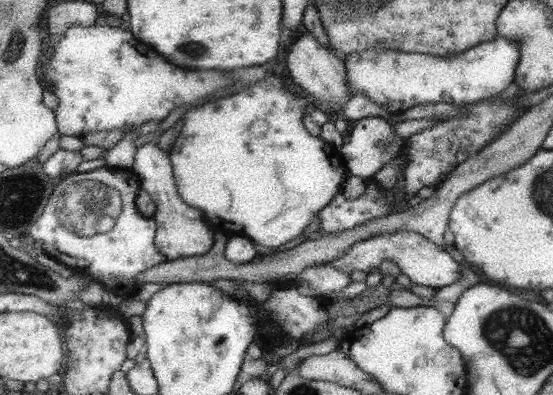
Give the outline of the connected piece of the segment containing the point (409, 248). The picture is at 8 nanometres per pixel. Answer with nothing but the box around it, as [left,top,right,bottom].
[326,230,462,289]

